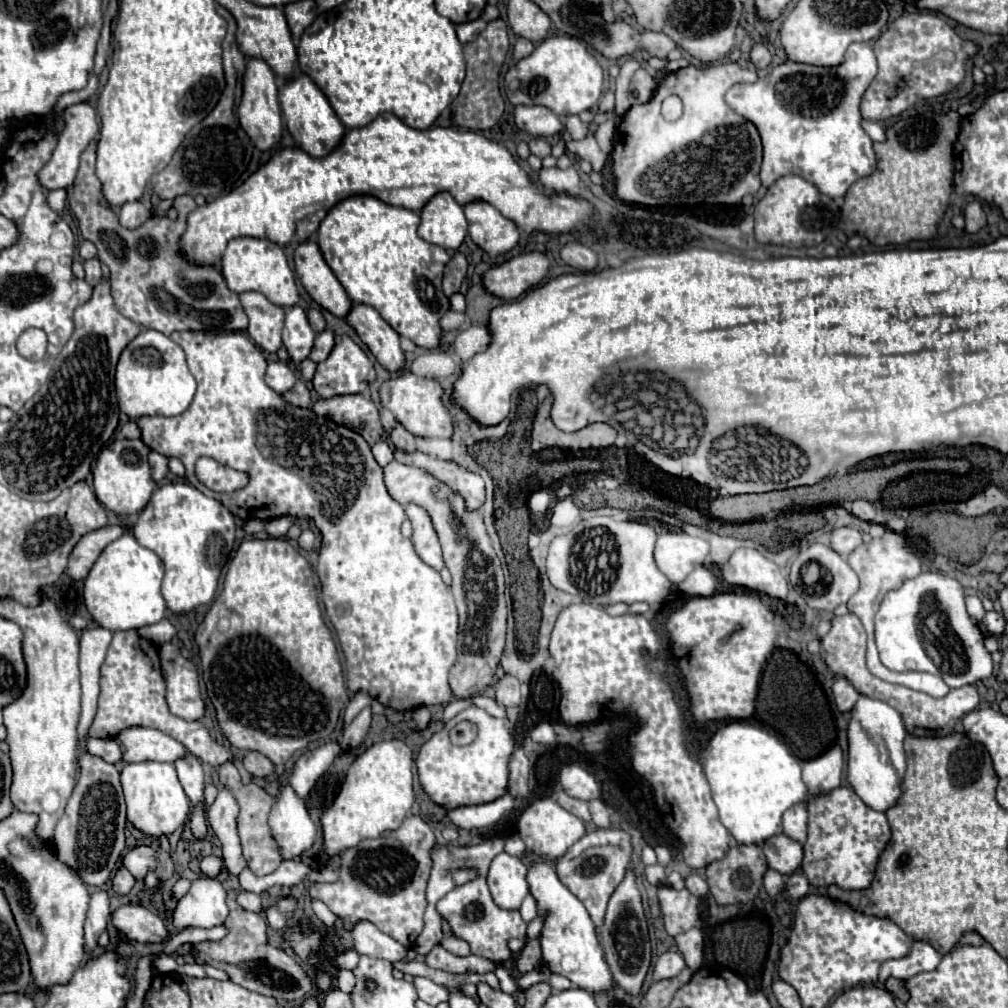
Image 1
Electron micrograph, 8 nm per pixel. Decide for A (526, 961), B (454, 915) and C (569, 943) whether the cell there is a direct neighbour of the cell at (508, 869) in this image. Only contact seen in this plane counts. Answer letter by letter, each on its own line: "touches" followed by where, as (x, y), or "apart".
A: apart
B: touches (494, 900)
C: touches (526, 878)

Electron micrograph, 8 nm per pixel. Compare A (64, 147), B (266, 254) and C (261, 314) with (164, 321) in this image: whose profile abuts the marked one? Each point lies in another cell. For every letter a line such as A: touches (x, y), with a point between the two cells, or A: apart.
A: touches (79, 162)
B: touches (226, 282)
C: touches (244, 311)

